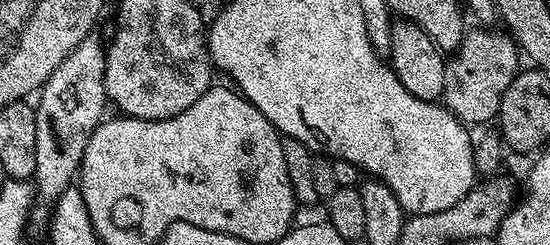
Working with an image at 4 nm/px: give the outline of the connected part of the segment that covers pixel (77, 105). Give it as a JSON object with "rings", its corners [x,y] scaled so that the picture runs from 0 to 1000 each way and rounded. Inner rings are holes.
{"rings":[[[165,143],[144,176],[75,355],[64,449],[64,706],[67,800],[98,829],[133,751],[145,694],[156,592],[171,527],[187,498],[195,388],[189,355],[191,180]]]}

